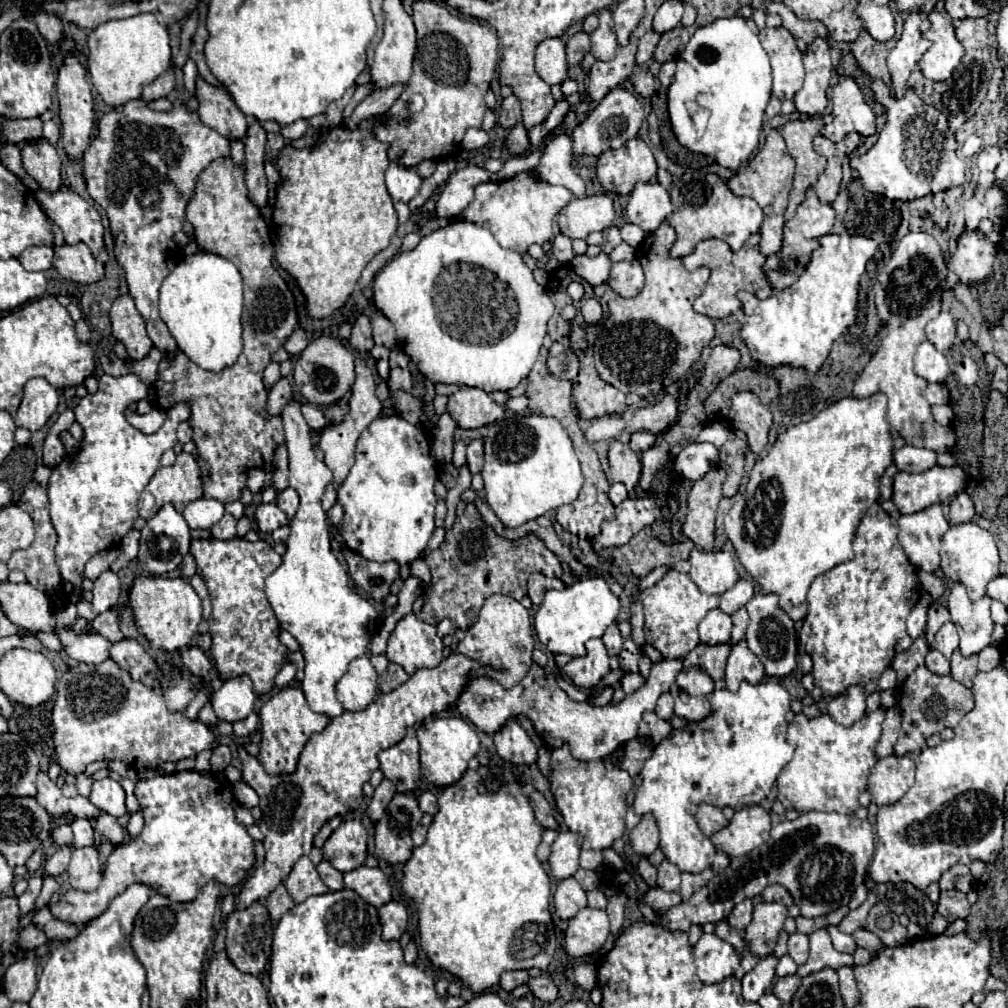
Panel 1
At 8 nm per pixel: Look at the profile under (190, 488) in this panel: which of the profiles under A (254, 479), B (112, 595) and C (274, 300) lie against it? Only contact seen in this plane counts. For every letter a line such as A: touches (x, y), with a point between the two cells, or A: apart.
A: apart
B: apart
C: touches (201, 474)

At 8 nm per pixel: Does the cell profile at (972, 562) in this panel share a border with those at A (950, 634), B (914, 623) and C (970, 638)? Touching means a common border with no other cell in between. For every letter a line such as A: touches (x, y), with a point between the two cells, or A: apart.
A: apart
B: apart
C: touches (966, 591)

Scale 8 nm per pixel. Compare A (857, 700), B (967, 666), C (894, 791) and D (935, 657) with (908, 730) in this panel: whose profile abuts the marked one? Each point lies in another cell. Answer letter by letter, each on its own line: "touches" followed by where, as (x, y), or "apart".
A: apart
B: touches (960, 682)
C: touches (902, 754)
D: touches (935, 672)

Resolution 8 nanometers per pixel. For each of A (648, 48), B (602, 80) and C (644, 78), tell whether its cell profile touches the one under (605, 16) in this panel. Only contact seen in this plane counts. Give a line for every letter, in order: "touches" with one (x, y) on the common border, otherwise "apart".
A: apart
B: touches (610, 58)
C: apart

